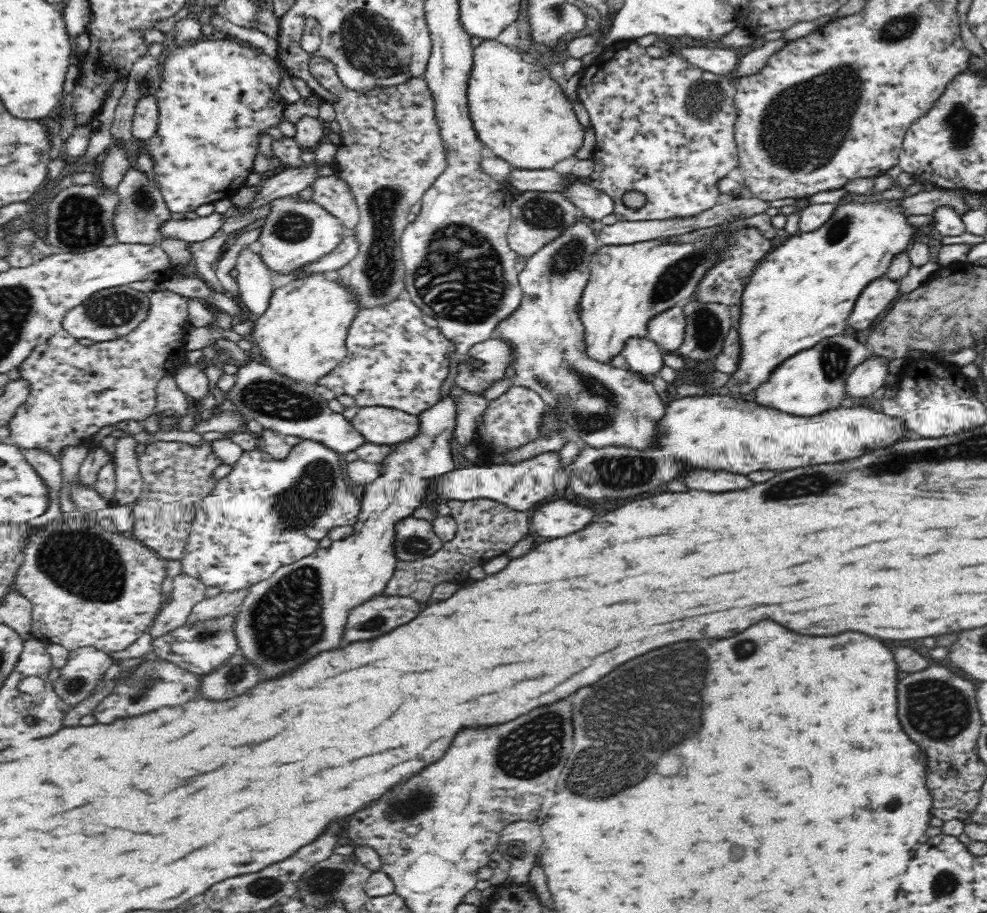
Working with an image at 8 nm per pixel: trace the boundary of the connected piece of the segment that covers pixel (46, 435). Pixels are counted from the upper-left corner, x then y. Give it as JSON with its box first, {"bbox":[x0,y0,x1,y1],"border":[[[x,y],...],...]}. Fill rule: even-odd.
{"bbox":[7,291,192,460],"border":[[[163,291],[150,294],[149,300],[150,309],[146,320],[133,332],[117,340],[85,346],[62,329],[32,350],[18,367],[20,378],[28,381],[30,393],[7,425],[18,448],[46,450],[60,460],[64,448],[80,445],[104,426],[123,420],[140,422],[156,412],[157,384],[164,376],[172,375],[182,364],[187,352],[186,336],[192,326],[188,320],[186,297]]]}

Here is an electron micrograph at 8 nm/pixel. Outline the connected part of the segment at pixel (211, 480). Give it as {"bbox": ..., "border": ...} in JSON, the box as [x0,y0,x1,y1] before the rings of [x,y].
{"bbox":[131,441,222,560],"border":[[[156,441],[146,445],[144,454],[138,457],[142,478],[142,492],[131,508],[134,517],[132,537],[151,548],[160,558],[182,560],[189,540],[196,503],[216,486],[214,468],[222,465],[222,459],[212,451],[210,441],[200,446],[184,442]]]}

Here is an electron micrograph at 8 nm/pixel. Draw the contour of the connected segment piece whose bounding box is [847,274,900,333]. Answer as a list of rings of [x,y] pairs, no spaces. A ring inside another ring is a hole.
[[[888,274],[870,283],[856,300],[847,320],[848,331],[852,333],[858,330],[868,332],[876,318],[880,318],[880,314],[888,308],[888,304],[896,298],[897,291],[900,290],[900,283],[890,280]]]

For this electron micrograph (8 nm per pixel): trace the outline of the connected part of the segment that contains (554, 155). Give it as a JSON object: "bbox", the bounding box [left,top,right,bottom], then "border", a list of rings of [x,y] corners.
{"bbox":[467,39,584,169],"border":[[[496,39],[483,40],[473,48],[473,54],[474,64],[467,80],[467,103],[478,138],[497,157],[521,169],[552,169],[560,160],[575,156],[584,140],[584,127],[576,118],[572,101],[568,100],[560,85],[550,78],[548,71],[544,67],[524,62],[521,51],[504,46]]]}

